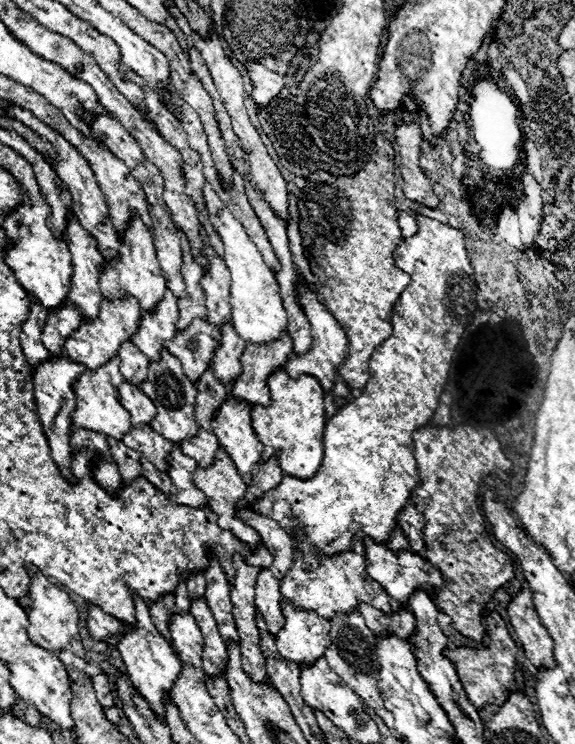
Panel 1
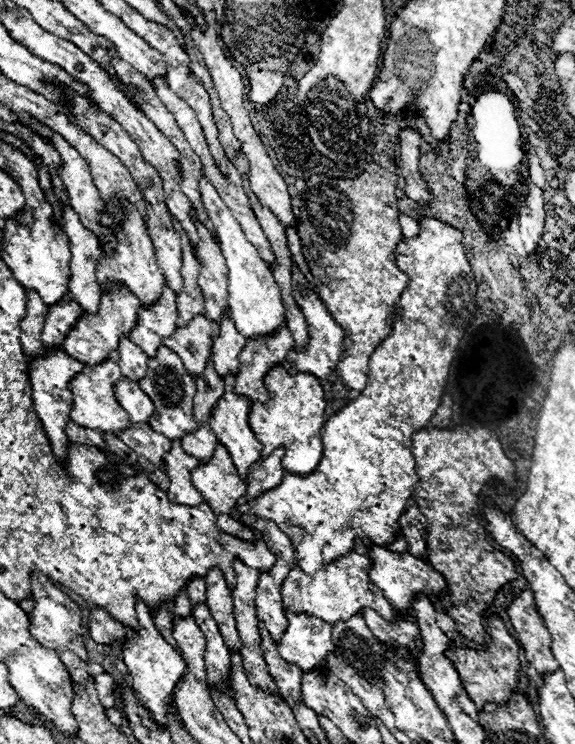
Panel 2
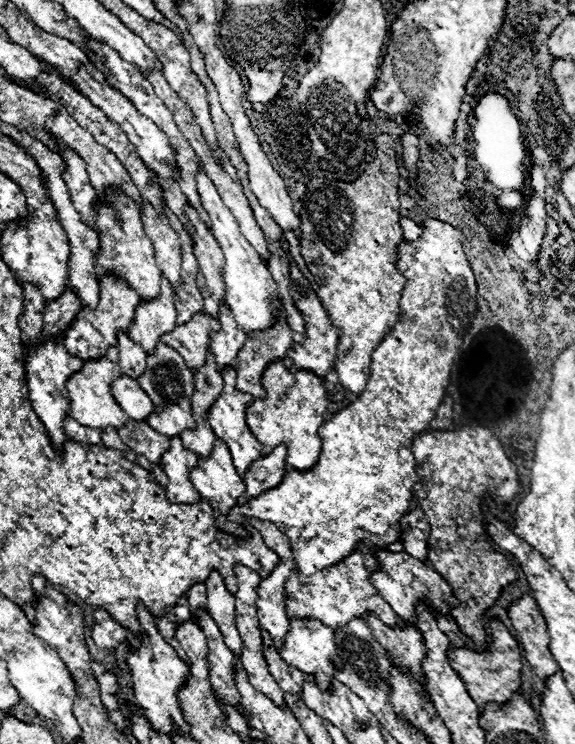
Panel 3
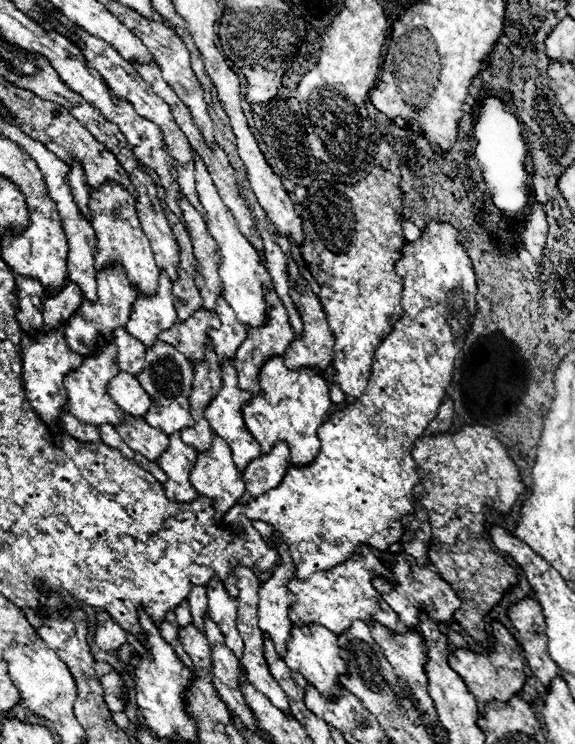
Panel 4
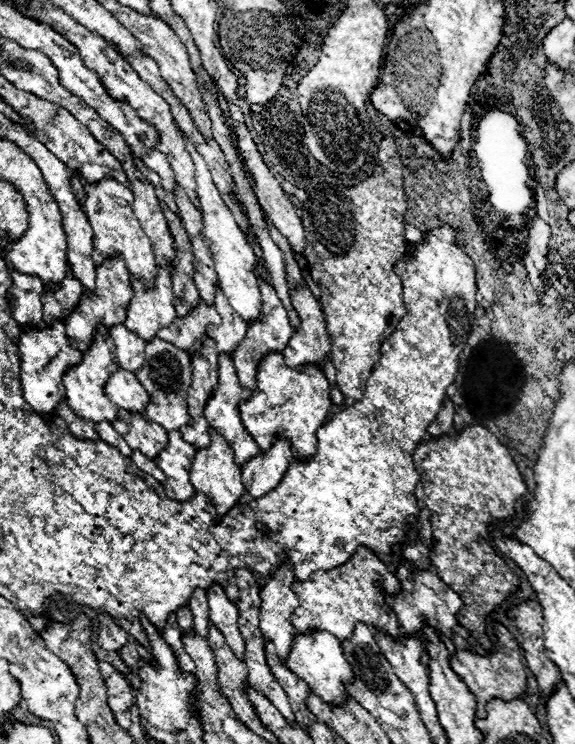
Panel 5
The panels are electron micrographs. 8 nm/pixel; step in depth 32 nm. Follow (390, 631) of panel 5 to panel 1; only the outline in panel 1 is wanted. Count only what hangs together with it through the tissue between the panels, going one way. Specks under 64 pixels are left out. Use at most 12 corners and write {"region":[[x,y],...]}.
{"region":[[364,542],[322,558],[296,556],[280,584],[296,608],[326,620],[360,602],[384,614],[390,598],[368,578]]}

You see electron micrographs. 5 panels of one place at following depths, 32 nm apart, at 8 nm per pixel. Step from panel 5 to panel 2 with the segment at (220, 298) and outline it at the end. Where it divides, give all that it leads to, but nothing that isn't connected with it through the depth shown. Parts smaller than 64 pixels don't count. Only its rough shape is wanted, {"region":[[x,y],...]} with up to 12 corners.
{"region":[[224,316],[212,338],[216,372],[238,374],[246,338]]}

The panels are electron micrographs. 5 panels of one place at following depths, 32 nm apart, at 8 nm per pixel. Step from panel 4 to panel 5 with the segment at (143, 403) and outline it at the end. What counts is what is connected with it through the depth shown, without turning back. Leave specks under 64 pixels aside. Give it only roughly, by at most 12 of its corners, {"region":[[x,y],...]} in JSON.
{"region":[[118,368],[104,394],[118,408],[142,414],[148,394],[134,372]]}

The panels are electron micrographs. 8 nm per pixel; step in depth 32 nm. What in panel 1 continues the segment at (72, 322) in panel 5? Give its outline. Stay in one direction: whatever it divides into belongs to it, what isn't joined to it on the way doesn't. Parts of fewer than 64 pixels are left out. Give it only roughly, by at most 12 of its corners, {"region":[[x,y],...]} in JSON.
{"region":[[136,298],[102,300],[64,344],[86,368],[108,362],[140,324]]}

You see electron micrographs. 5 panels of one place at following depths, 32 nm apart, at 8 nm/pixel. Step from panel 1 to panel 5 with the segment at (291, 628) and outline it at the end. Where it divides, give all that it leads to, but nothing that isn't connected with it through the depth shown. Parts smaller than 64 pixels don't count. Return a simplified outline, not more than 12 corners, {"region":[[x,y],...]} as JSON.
{"region":[[328,632],[296,634],[288,668],[340,706],[352,664]]}

